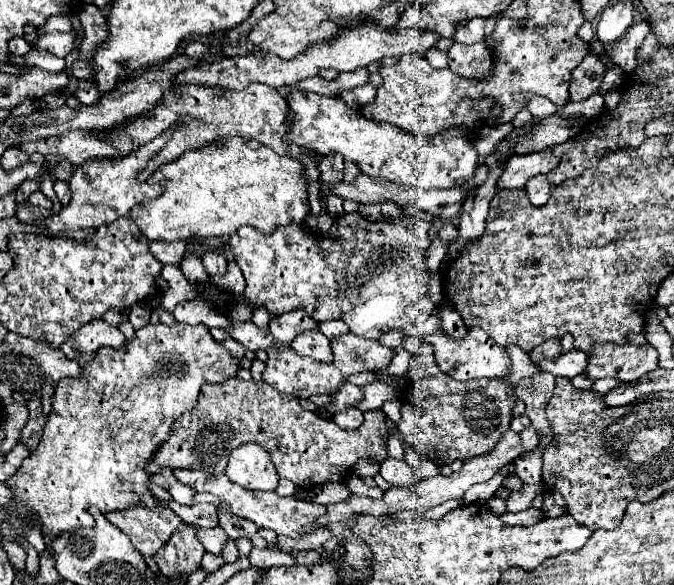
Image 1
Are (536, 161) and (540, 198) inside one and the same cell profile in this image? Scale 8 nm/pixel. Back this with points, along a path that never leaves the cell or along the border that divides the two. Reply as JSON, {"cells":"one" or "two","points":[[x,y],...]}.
{"cells":"two","points":[[524,189],[525,184],[531,178],[534,178],[539,174],[547,175]]}

